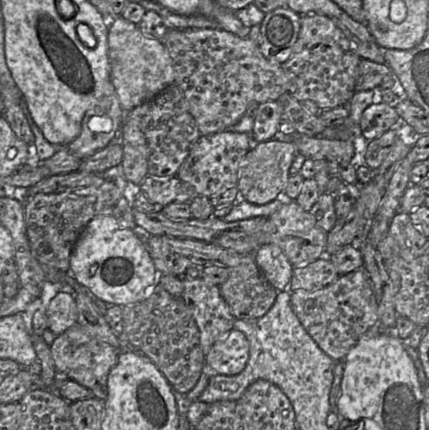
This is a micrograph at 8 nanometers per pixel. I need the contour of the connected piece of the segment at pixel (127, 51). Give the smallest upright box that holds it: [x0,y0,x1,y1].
[108,16,175,112]

